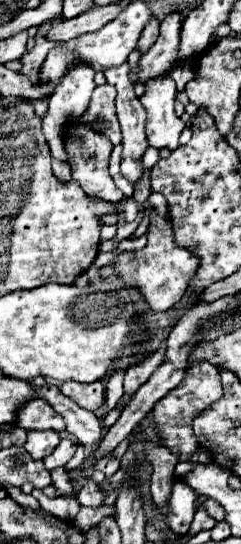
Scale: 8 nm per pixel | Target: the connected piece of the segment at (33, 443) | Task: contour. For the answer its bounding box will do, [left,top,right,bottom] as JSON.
[24,431,58,459]

